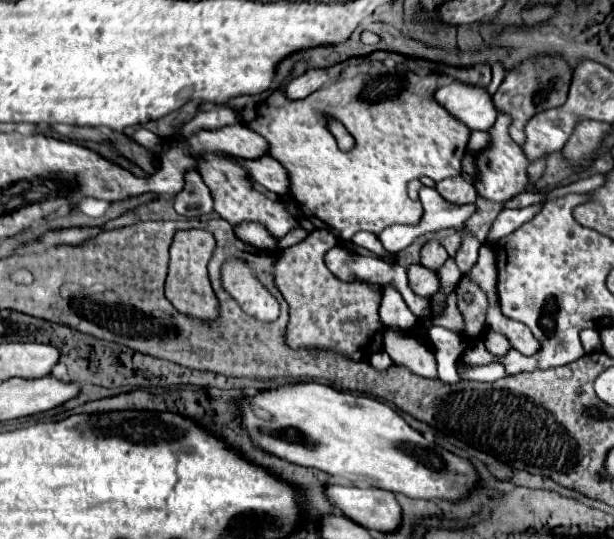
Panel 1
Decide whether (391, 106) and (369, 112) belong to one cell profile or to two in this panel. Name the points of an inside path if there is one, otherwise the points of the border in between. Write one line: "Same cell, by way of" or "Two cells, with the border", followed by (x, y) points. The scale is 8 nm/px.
Same cell, by way of (380, 107)

